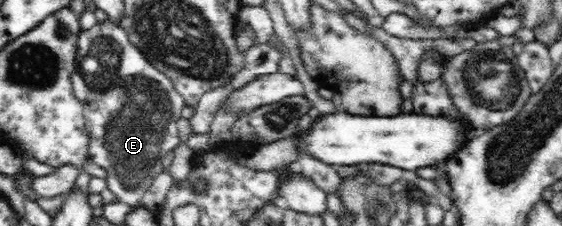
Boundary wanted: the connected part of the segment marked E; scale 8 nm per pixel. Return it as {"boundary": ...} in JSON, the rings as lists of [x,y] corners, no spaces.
{"boundary":[[[110,20],[105,23],[97,24],[91,29],[81,30],[79,32],[76,70],[72,72],[71,80],[74,95],[83,104],[85,127],[89,135],[88,150],[90,159],[108,173],[106,177],[108,188],[116,195],[119,202],[138,206],[140,204],[139,201],[141,201],[143,195],[145,195],[145,191],[151,187],[153,179],[163,171],[163,157],[172,153],[173,149],[182,143],[182,141],[179,141],[179,131],[175,123],[181,119],[181,109],[183,109],[183,106],[186,104],[183,96],[174,89],[173,83],[170,81],[169,77],[163,74],[163,72],[160,72],[150,60],[145,58],[143,52],[139,51],[139,48],[135,46],[134,43],[131,43],[131,40],[127,37],[127,32]]]}

